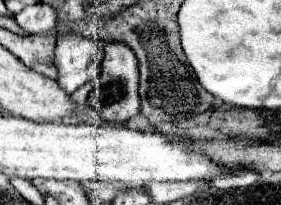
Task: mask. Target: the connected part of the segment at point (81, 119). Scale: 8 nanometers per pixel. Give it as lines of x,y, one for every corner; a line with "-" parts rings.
108,43
104,47
104,59
100,63
98,79
82,85
70,95
76,103
76,123
126,123
140,111
138,99
138,59
124,43

